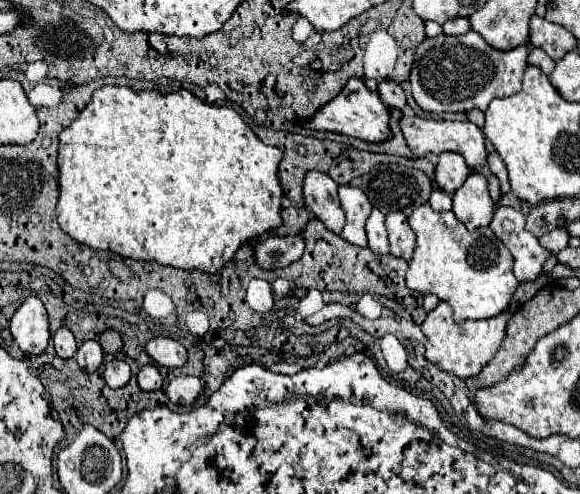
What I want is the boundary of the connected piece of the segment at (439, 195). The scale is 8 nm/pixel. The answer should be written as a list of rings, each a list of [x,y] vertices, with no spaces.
[[[434,190],[428,204],[430,204],[434,210],[438,210],[438,212],[450,210],[450,208],[452,208],[452,194],[448,194],[448,192],[444,192],[444,190]]]

